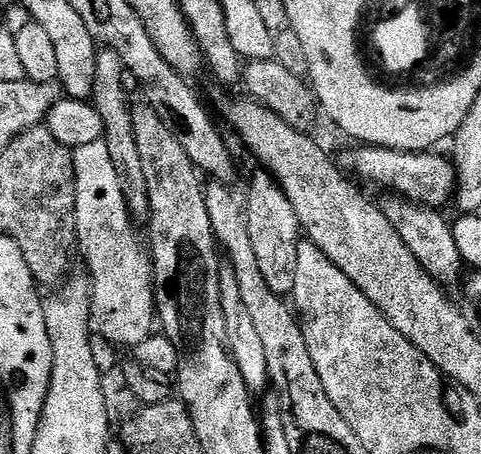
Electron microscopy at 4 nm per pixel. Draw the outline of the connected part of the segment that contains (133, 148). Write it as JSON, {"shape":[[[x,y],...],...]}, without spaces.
{"shape":[[[104,47],[97,58],[97,78],[95,79],[95,90],[93,103],[95,109],[101,114],[103,122],[103,141],[109,146],[109,154],[113,158],[113,167],[121,178],[121,194],[125,194],[127,209],[131,211],[131,219],[136,222],[146,221],[151,214],[149,206],[149,186],[145,186],[145,166],[141,166],[141,153],[137,150],[137,134],[133,134],[133,118],[131,117],[132,105],[127,104],[127,88],[123,85],[125,69],[121,58],[114,49]]]}

